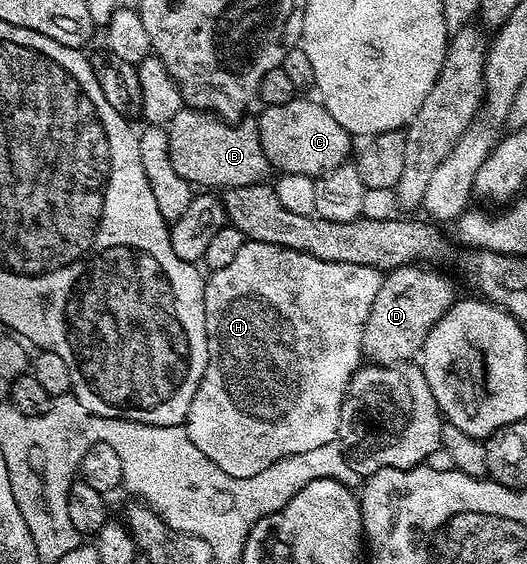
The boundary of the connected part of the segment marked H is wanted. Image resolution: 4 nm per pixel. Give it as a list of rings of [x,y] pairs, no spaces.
[[[244,240],[241,252],[233,258],[233,263],[214,270],[205,281],[205,299],[203,300],[203,320],[207,324],[207,366],[203,372],[201,383],[193,395],[193,403],[189,403],[189,411],[185,428],[189,439],[225,475],[234,477],[252,477],[265,467],[277,463],[282,457],[301,455],[301,451],[314,451],[322,447],[326,441],[336,440],[339,436],[339,420],[343,400],[347,397],[347,388],[353,376],[364,360],[363,332],[369,319],[369,311],[373,307],[373,299],[377,299],[377,291],[383,285],[384,274],[374,265],[354,265],[353,263],[333,263],[322,261],[311,253],[302,253],[286,249],[280,245],[270,245],[260,241]]]

